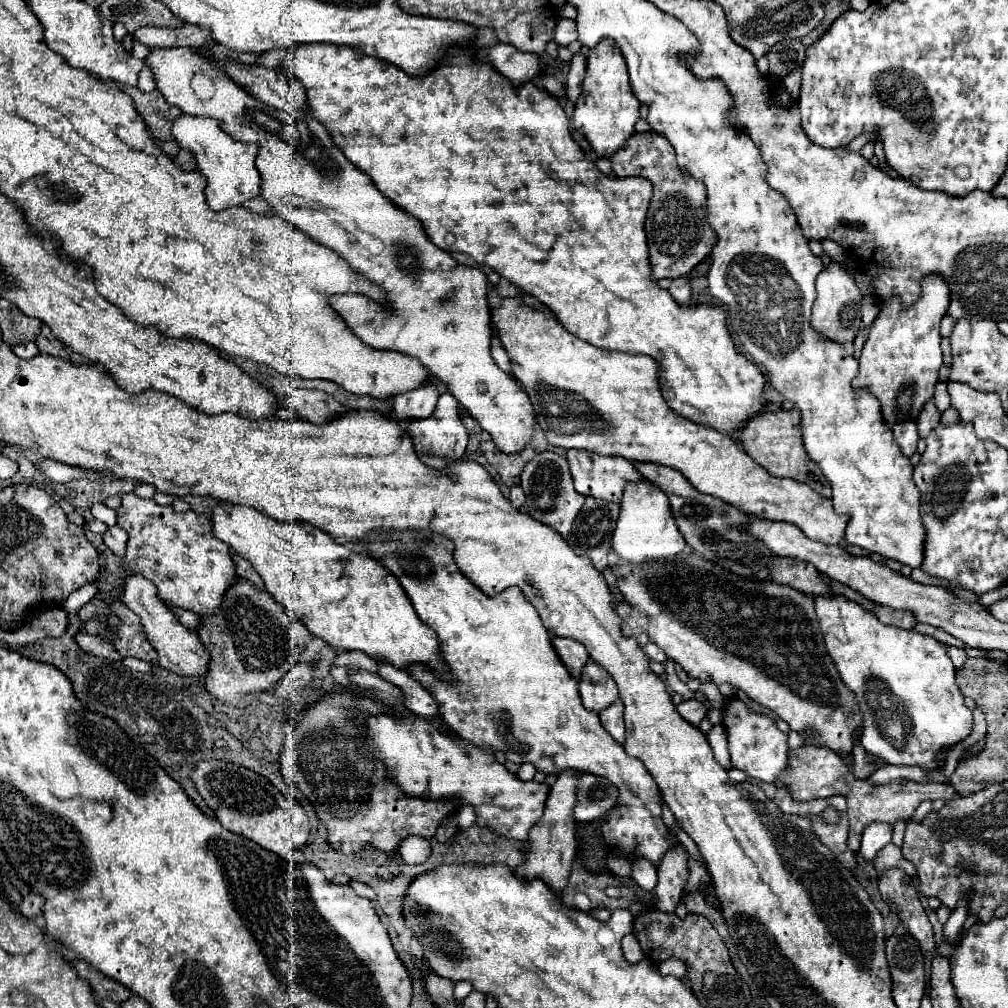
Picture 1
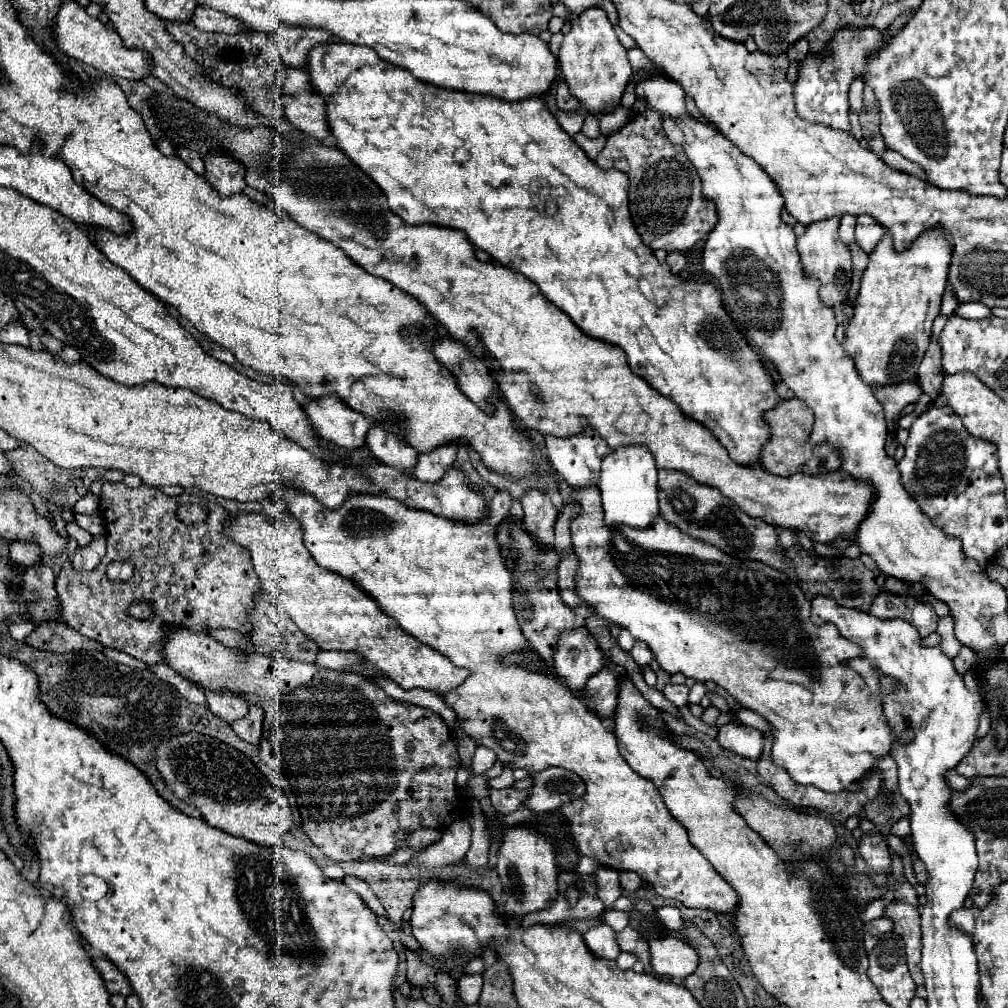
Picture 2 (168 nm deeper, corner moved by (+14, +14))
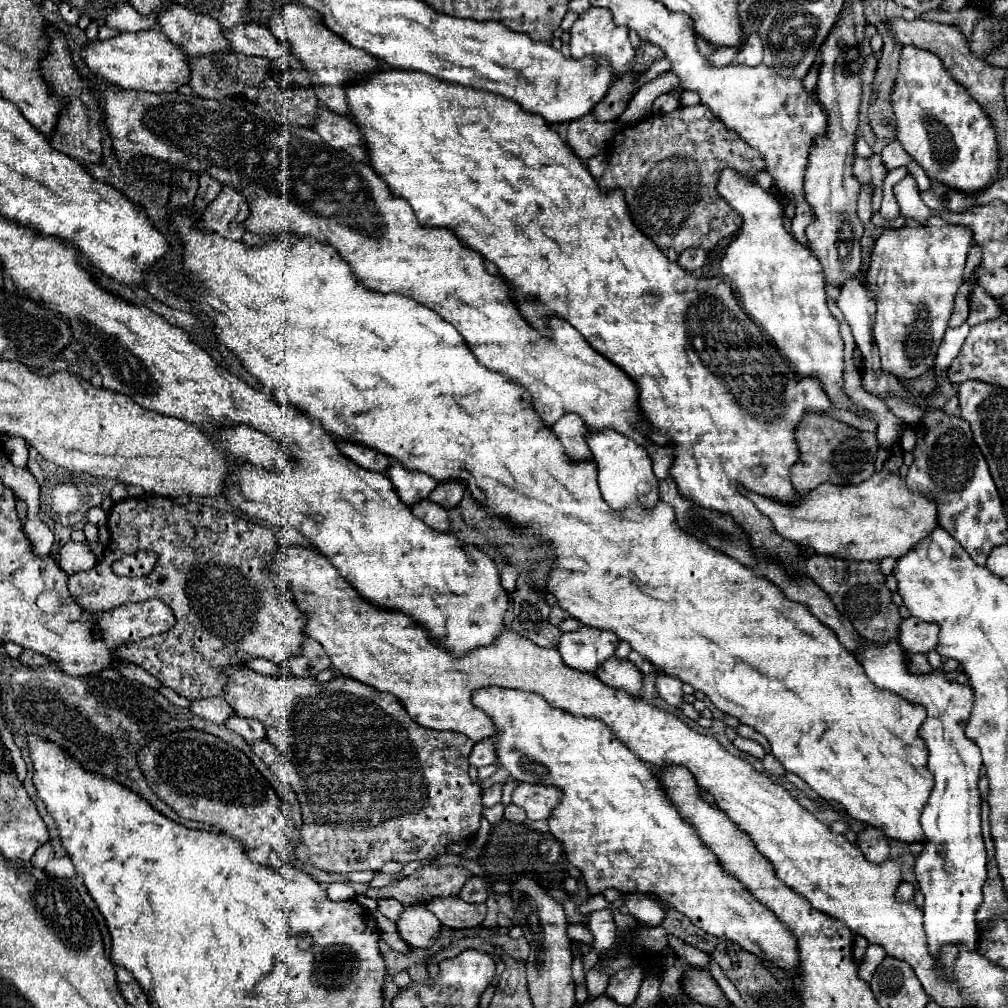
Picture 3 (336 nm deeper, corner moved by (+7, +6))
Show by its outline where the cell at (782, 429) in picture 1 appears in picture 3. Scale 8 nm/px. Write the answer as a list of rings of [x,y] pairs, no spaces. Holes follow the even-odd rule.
[[[806,414],[796,430],[794,430],[796,442],[798,442],[798,450],[800,450],[800,458],[798,462],[792,466],[792,486],[796,488],[796,492],[806,494],[810,490],[814,490],[818,484],[830,482],[830,484],[860,484],[864,480],[868,480],[874,472],[876,472],[876,450],[878,450],[878,440],[874,434],[870,432],[860,432],[844,422],[838,422],[830,416],[822,416],[822,414]]]

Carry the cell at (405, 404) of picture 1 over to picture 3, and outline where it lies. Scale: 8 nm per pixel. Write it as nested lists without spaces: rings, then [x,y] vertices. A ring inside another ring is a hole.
[[[392,462],[386,470],[386,476],[392,480],[396,492],[400,494],[400,500],[404,500],[404,504],[408,506],[422,498],[428,498],[428,494],[438,484],[436,480],[432,480],[432,476],[424,476],[424,472],[412,472],[400,462]]]

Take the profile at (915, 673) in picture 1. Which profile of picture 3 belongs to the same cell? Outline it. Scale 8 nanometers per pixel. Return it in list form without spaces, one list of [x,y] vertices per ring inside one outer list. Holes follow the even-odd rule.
[[[864,640],[864,648],[860,648],[858,658],[868,672],[868,678],[874,684],[880,684],[878,688],[888,688],[900,696],[904,696],[910,702],[924,704],[928,710],[928,716],[922,724],[922,738],[928,746],[928,772],[934,776],[934,788],[930,794],[928,804],[922,812],[922,830],[924,830],[924,842],[922,842],[922,854],[916,858],[914,874],[920,884],[920,890],[926,898],[924,902],[924,930],[928,936],[928,948],[932,956],[938,956],[944,946],[948,944],[960,944],[968,950],[976,950],[978,944],[978,926],[976,926],[976,910],[982,904],[982,884],[986,882],[986,848],[980,832],[980,794],[978,794],[978,778],[980,778],[980,748],[976,748],[974,740],[968,740],[966,736],[966,724],[972,716],[974,708],[974,692],[970,686],[960,684],[956,680],[948,680],[948,672],[944,668],[934,668],[928,674],[914,674],[908,668],[908,660],[904,660],[904,648],[900,642],[888,642],[888,644],[872,644],[870,640]]]

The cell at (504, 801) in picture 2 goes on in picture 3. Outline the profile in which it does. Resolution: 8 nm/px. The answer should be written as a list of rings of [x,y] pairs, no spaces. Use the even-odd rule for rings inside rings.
[[[508,804],[508,806],[504,808],[504,818],[510,820],[510,822],[524,822],[526,812],[524,812],[520,806],[516,806],[516,804]]]

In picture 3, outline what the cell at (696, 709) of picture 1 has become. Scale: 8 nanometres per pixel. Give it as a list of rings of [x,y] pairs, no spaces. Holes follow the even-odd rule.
[[[660,674],[658,680],[656,680],[656,688],[658,688],[658,694],[670,706],[680,708],[684,704],[684,692],[682,692],[682,682],[680,680],[676,680],[672,676],[666,676],[666,674]]]

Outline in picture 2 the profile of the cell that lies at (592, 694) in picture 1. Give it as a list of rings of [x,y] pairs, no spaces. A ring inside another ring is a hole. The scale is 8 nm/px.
[[[587,626],[561,630],[553,654],[553,672],[571,688],[581,690],[593,672],[605,666],[605,656]]]

